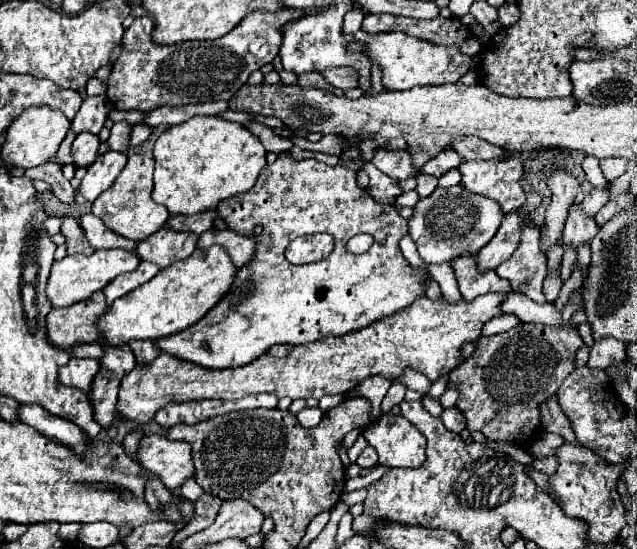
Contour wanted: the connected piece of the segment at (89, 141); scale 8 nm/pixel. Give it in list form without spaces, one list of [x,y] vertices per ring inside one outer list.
[[[80,133],[72,143],[72,157],[76,159],[78,167],[90,167],[96,161],[100,139],[92,133]]]

